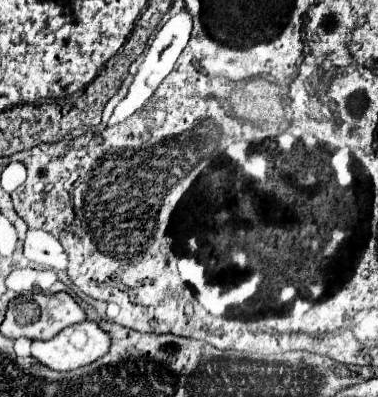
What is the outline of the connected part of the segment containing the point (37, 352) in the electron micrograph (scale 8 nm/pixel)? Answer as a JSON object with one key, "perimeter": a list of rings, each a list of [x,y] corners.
{"perimeter":[[[84,321],[84,323],[70,325],[68,329],[64,329],[62,333],[58,333],[50,341],[34,341],[32,343],[32,355],[42,365],[48,365],[50,369],[56,369],[56,371],[74,371],[74,369],[80,369],[80,367],[90,365],[96,359],[104,357],[110,351],[110,345],[112,345],[110,335],[98,323]]]}

